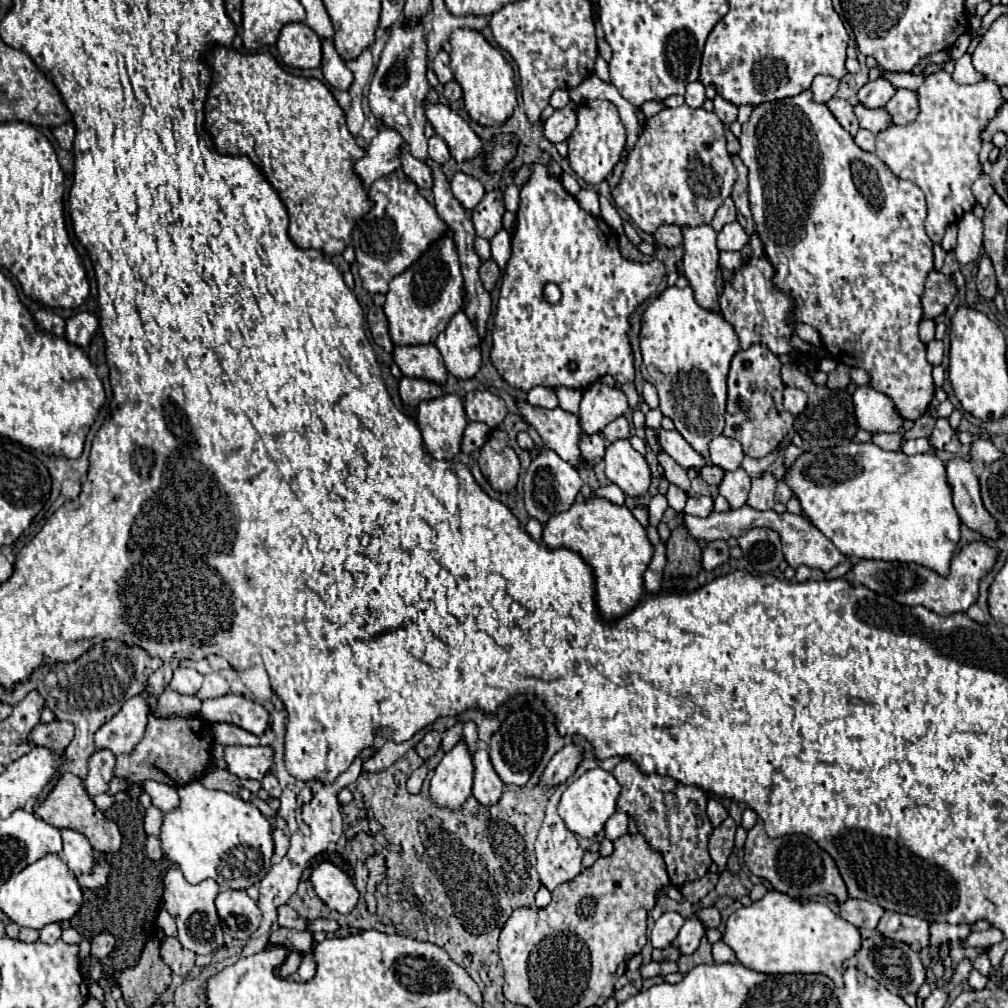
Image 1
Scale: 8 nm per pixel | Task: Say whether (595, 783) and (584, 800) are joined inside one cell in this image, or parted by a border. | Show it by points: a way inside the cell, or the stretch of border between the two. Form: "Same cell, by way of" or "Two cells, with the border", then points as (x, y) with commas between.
Same cell, by way of (589, 792)

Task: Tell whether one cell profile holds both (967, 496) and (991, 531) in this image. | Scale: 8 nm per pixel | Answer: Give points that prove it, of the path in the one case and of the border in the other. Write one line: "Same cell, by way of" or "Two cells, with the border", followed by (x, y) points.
Same cell, by way of (976, 521)

